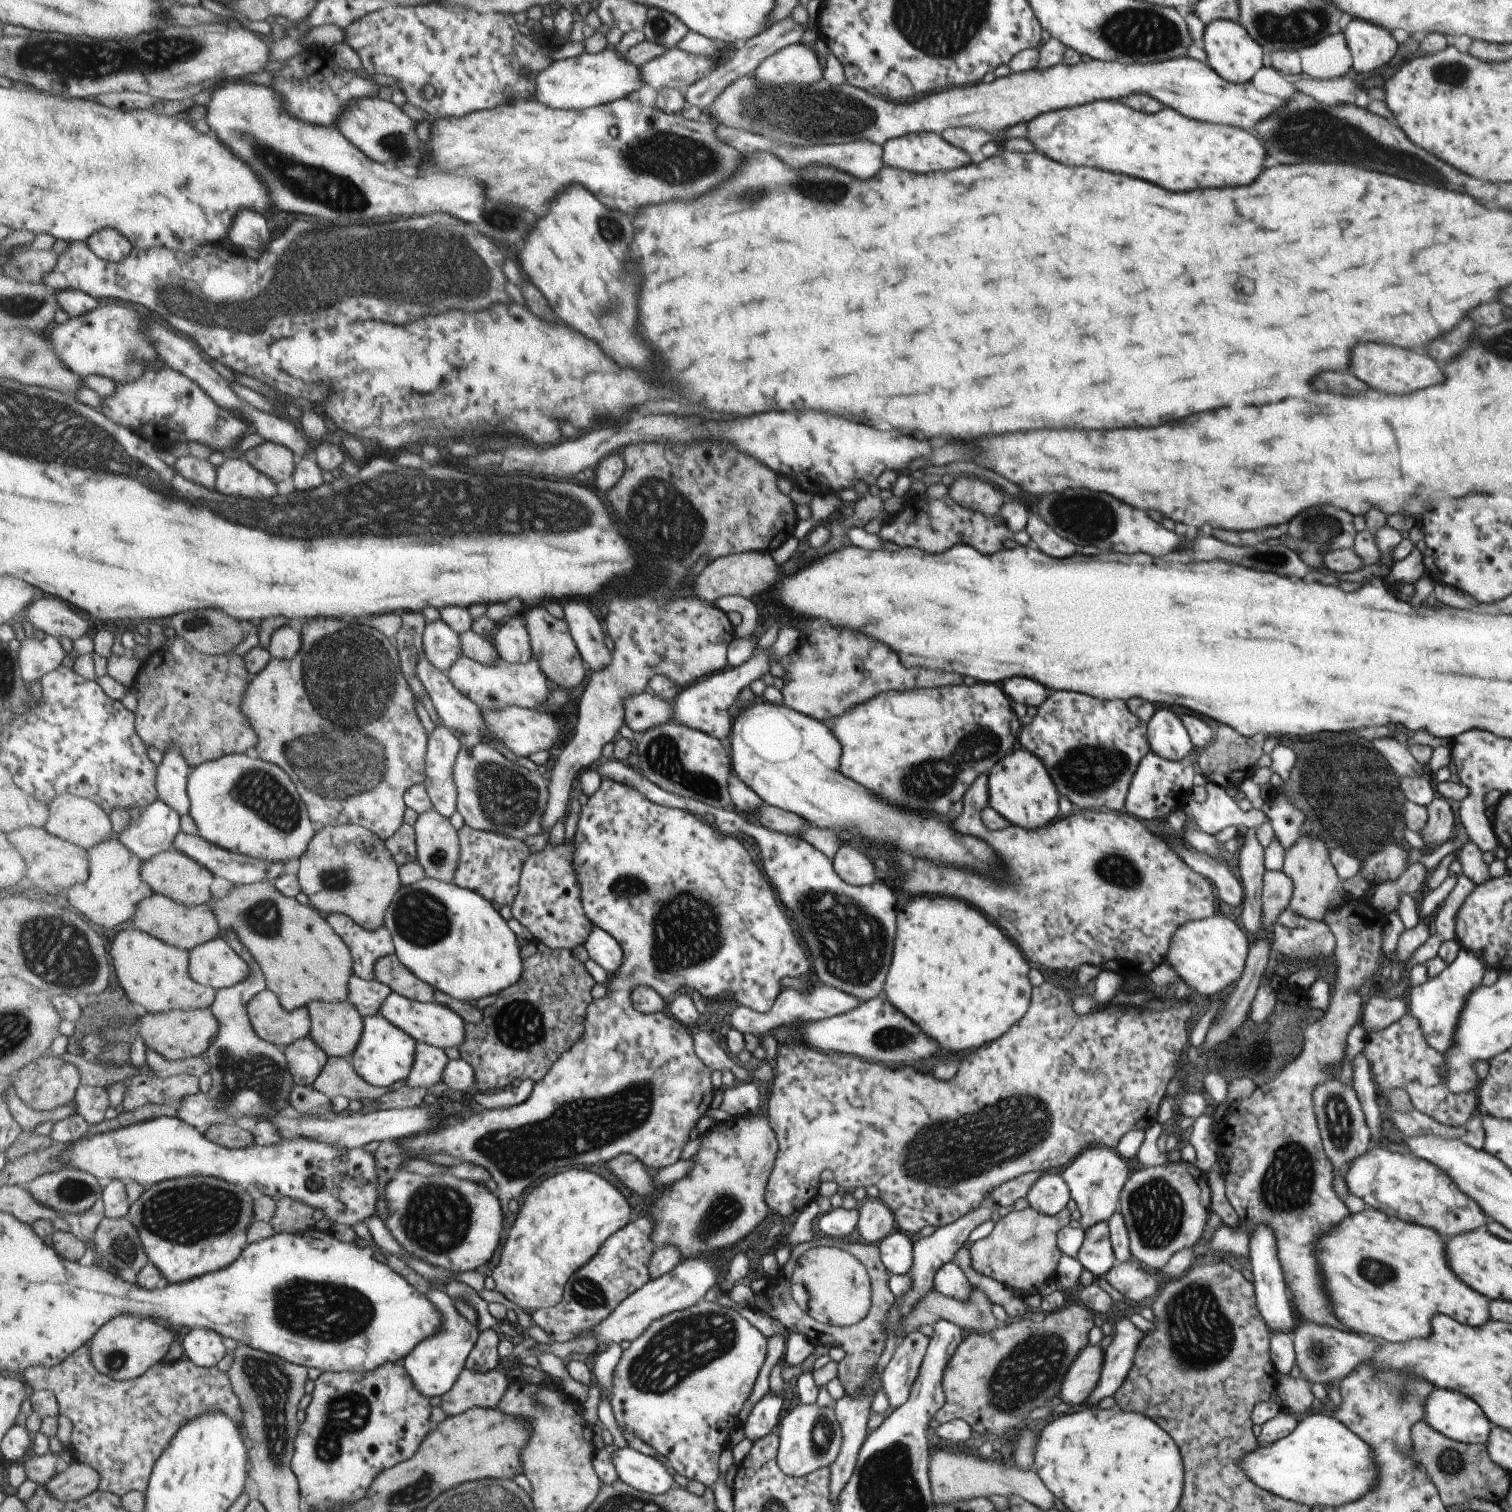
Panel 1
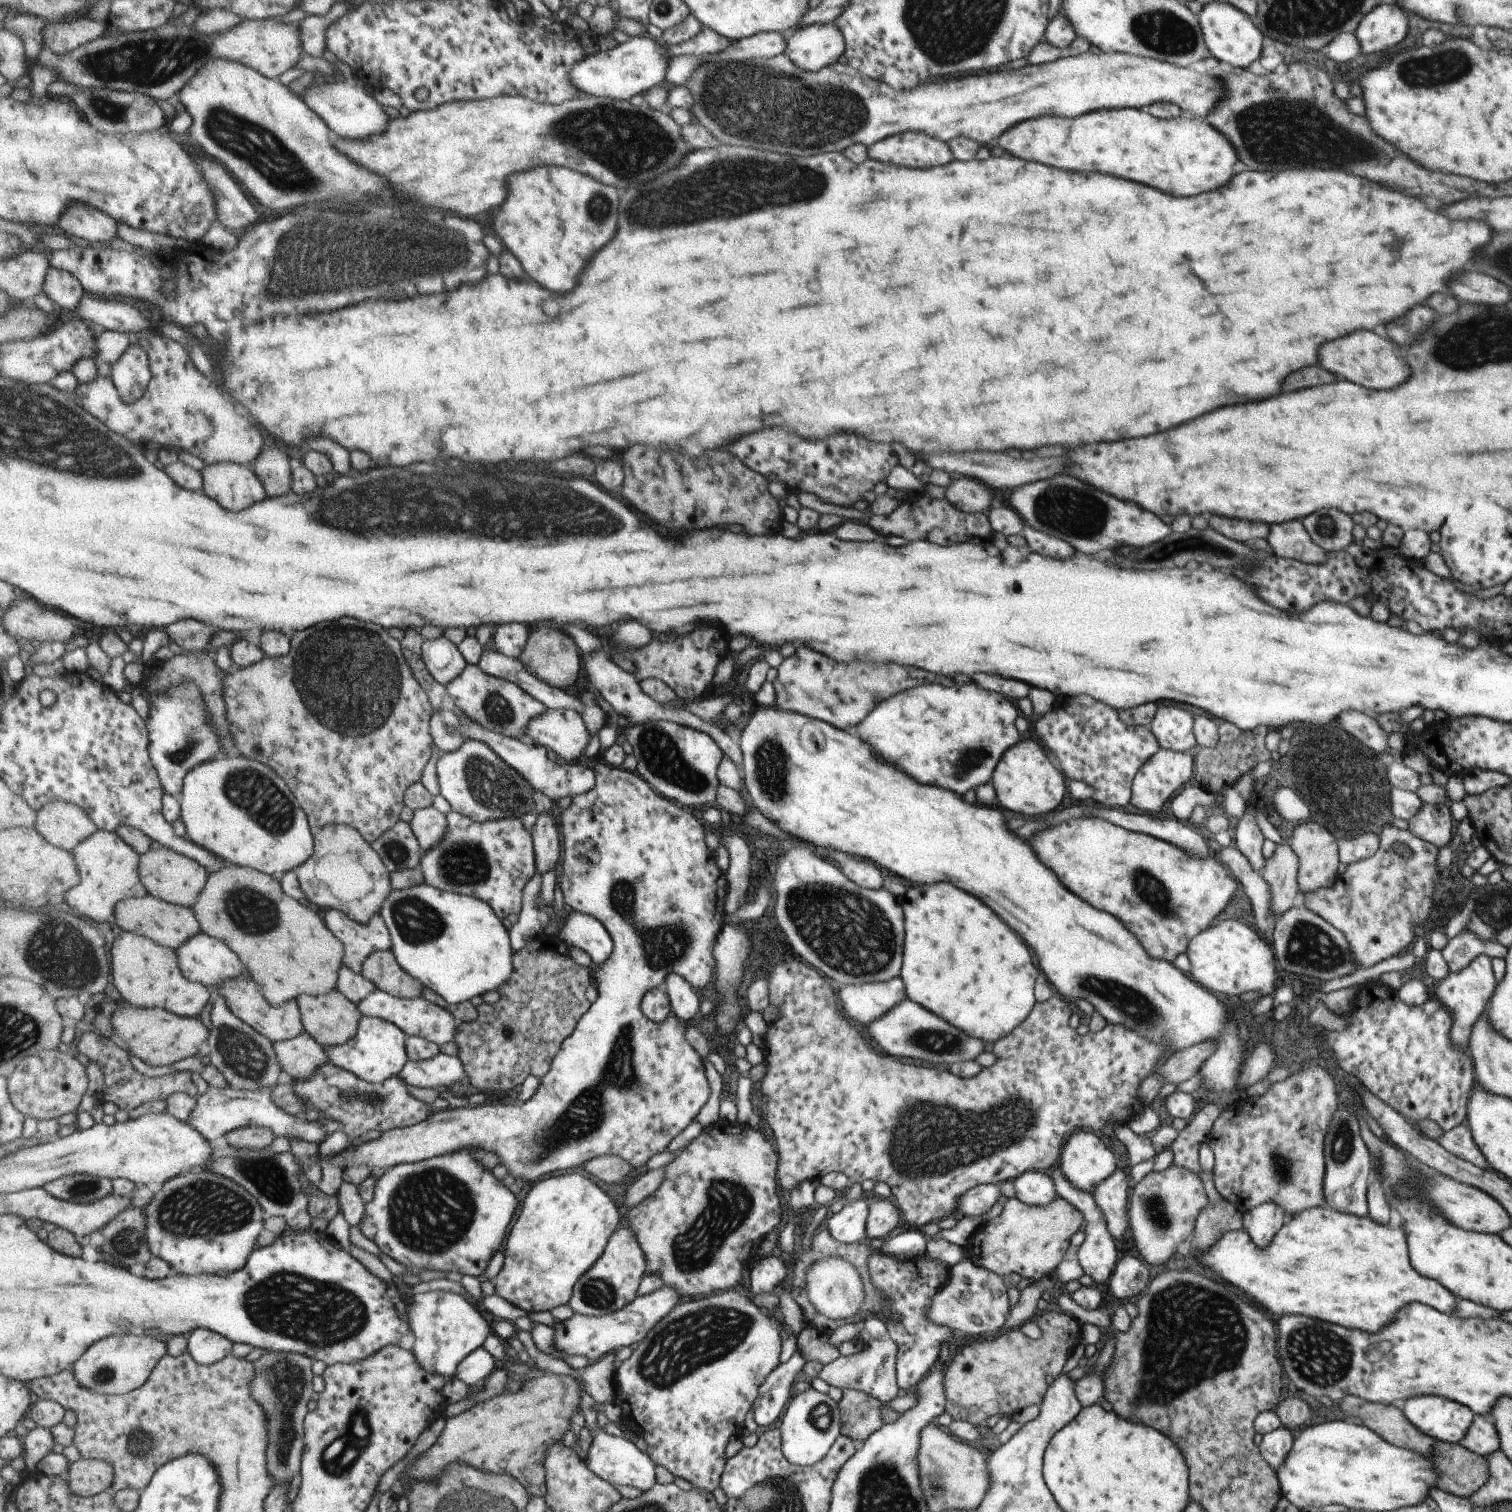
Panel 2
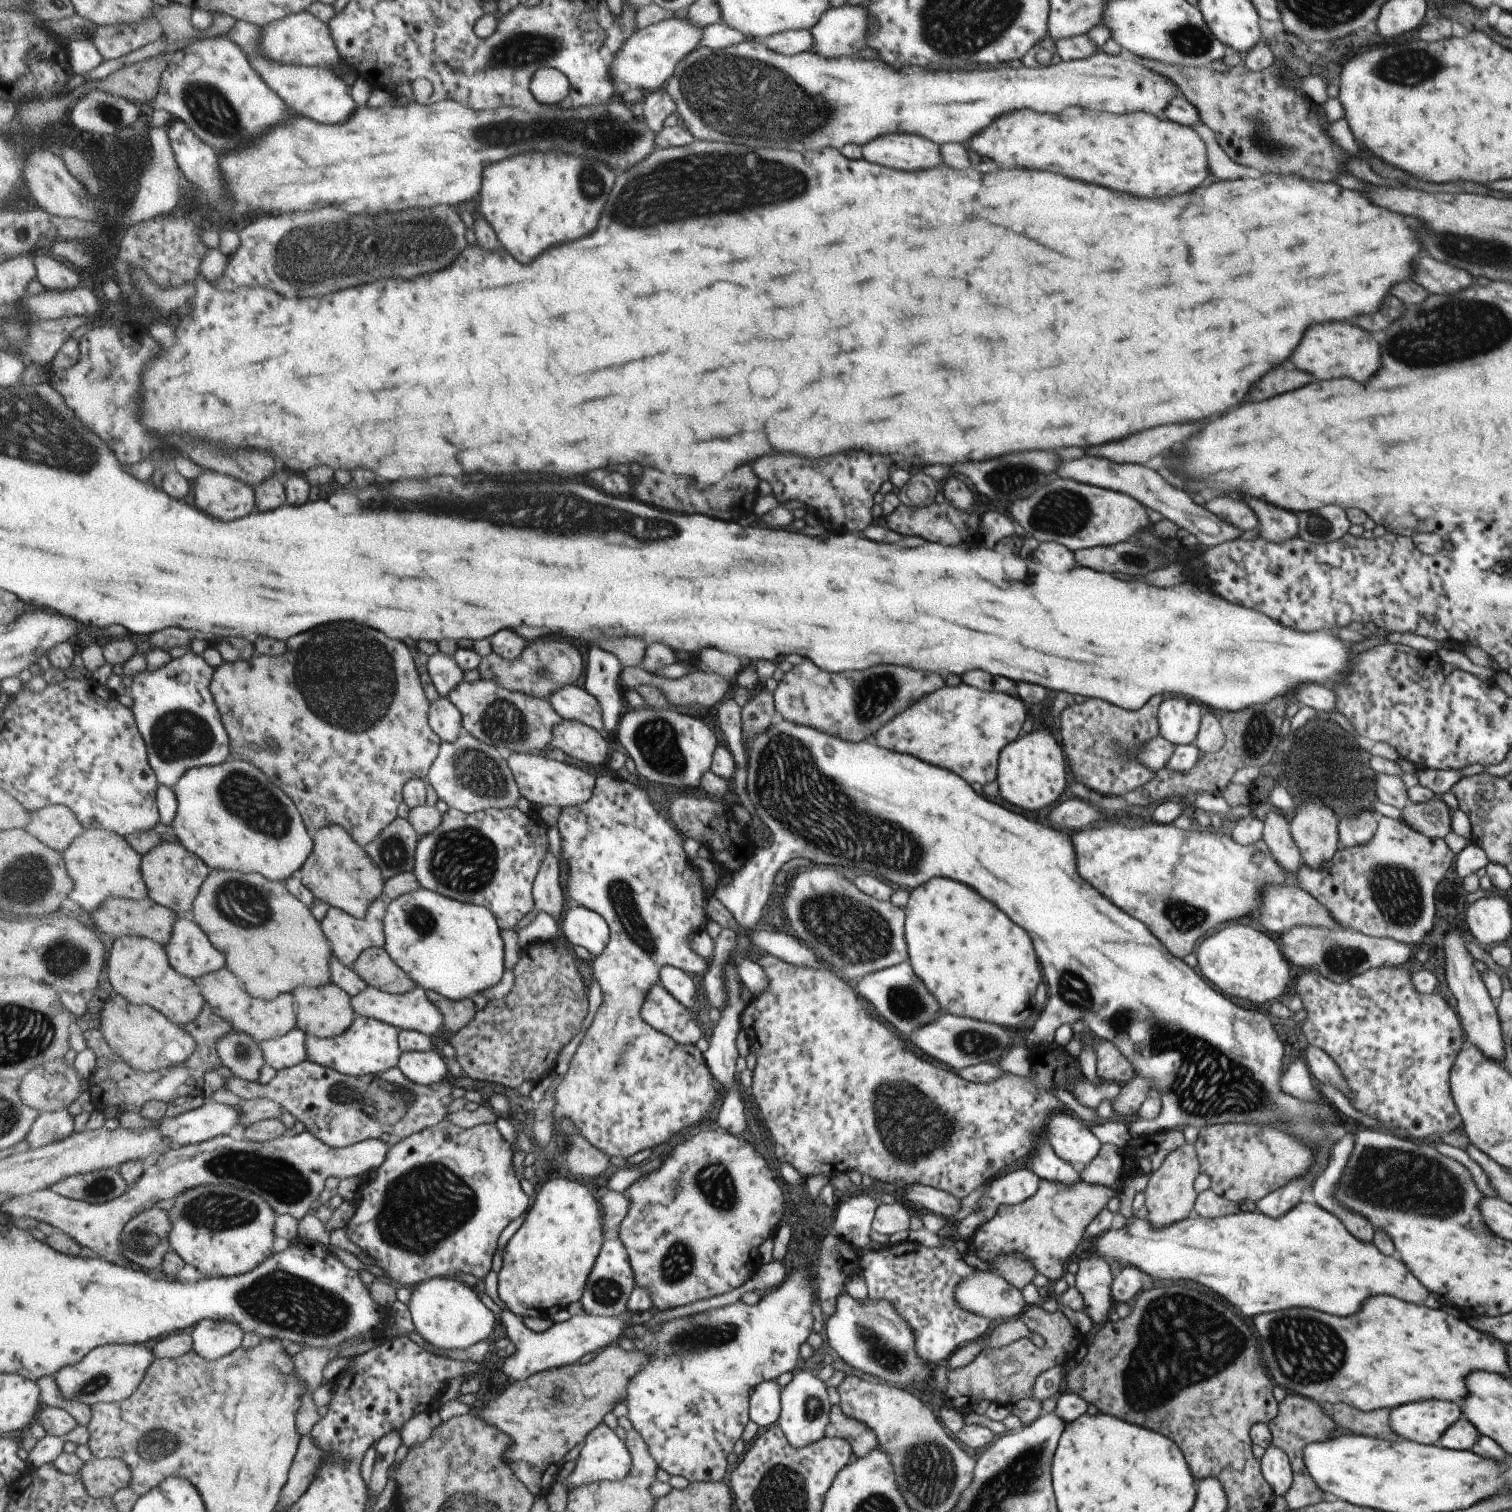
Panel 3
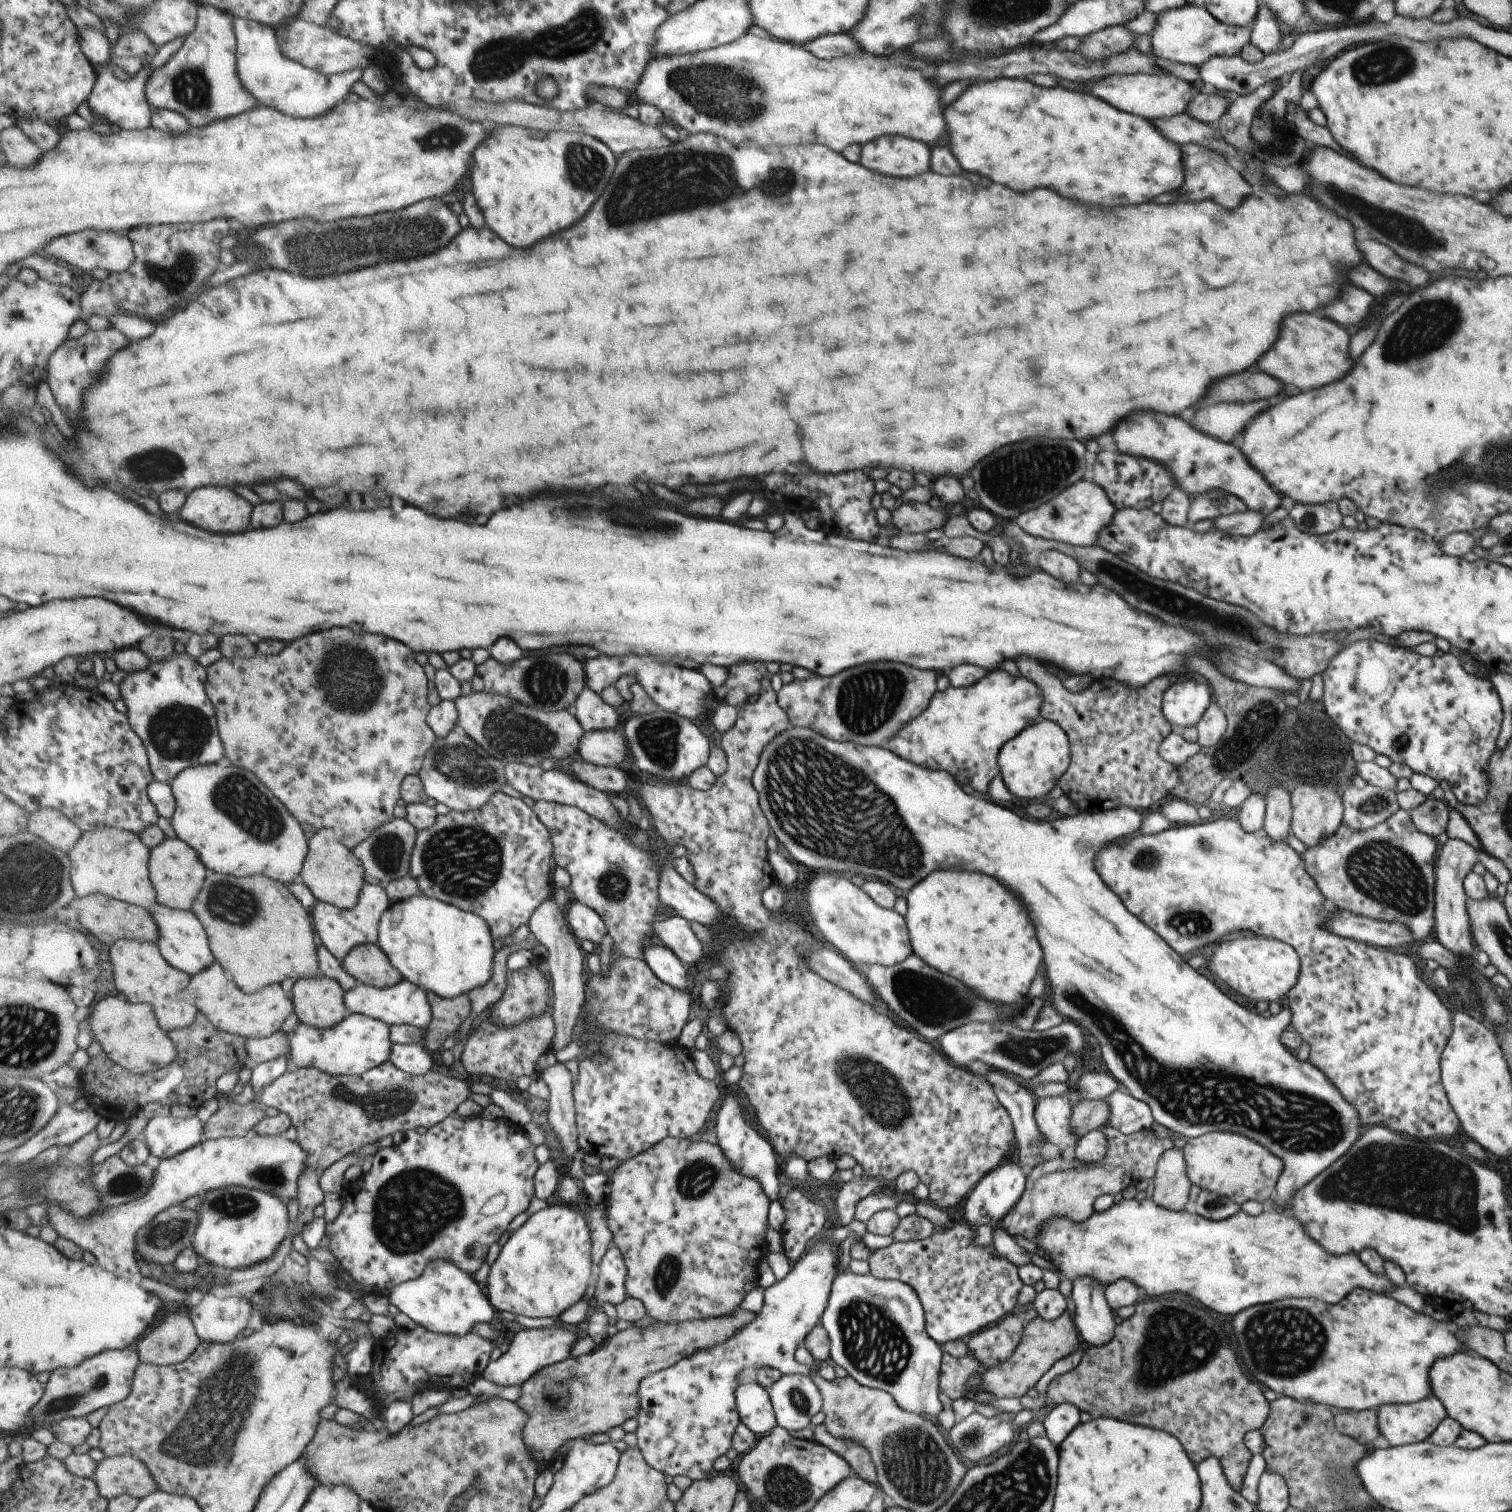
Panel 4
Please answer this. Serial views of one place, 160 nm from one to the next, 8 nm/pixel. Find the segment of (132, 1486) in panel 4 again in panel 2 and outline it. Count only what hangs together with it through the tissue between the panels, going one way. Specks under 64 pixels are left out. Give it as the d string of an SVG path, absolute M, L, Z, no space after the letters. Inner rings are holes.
M82 1459L70 1464L68 1475L71 1492L81 1497L110 1491L115 1481L115 1468L107 1460Z

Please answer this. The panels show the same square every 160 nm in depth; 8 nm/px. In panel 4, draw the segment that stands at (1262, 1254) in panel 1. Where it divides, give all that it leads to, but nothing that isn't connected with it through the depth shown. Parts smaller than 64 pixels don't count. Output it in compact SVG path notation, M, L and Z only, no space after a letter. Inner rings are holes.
M790 725L781 734L775 735L775 738L771 739L769 744L766 744L765 750L767 752L763 752L763 760L758 760L759 764L754 768L755 780L751 778L750 781L755 786L755 792L759 792L759 808L763 808L763 812L767 812L767 820L771 820L773 836L777 838L777 842L781 846L787 848L787 854L795 862L805 864L809 868L821 868L821 870L828 872L831 872L831 870L837 873L857 872L859 874L861 872L861 874L867 874L867 876L875 876L877 880L889 882L889 884L897 886L899 890L909 890L925 874L929 874L931 870L937 870L937 868L977 870L981 874L989 874L995 880L1003 882L1005 888L1013 890L1021 898L1023 906L1029 912L1031 922L1035 924L1035 936L1039 938L1039 946L1043 950L1043 966L1045 966L1045 974L1047 974L1047 980L1049 980L1049 992L1051 992L1051 1000L1039 998L1039 1002L1025 1005L1020 1013L1013 1018L1015 1026L1023 1030L1031 1030L1031 1025L1039 1008L1050 1005L1063 1019L1075 1021L1088 1034L1093 1035L1100 1046L1103 1064L1113 1074L1113 1078L1133 1098L1143 1101L1151 1111L1152 1120L1161 1124L1163 1128L1167 1128L1171 1135L1192 1139L1213 1131L1227 1131L1243 1135L1257 1141L1257 1144L1263 1145L1263 1148L1266 1148L1283 1163L1282 1171L1275 1181L1273 1200L1271 1200L1279 1205L1282 1210L1285 1210L1290 1203L1295 1191L1305 1186L1314 1176L1323 1172L1335 1160L1343 1156L1355 1142L1355 1139L1359 1137L1357 1128L1359 1128L1360 1122L1355 1107L1352 1107L1352 1104L1344 1101L1342 1096L1335 1092L1335 1088L1331 1086L1331 1082L1327 1082L1327 1076L1323 1076L1323 1072L1319 1072L1309 1062L1299 1062L1296 1056L1289 1054L1290 1049L1283 1048L1279 1043L1280 1032L1290 1023L1291 1012L1288 1008L1281 1009L1276 1015L1261 1018L1255 1012L1233 1002L1229 996L1223 994L1205 976L1199 974L1197 970L1189 968L1155 932L1151 932L1145 924L1141 924L1135 916L1131 916L1125 910L1125 906L1119 904L1119 898L1107 886L1103 888L1103 882L1099 880L1099 876L1093 868L1095 852L1101 850L1103 844L1107 844L1107 842L1137 834L1144 817L1143 813L1121 807L1101 812L1087 811L1083 814L1075 814L1075 816L1061 816L1055 822L1037 822L1037 820L1025 822L1025 818L1017 816L1015 812L1011 812L1007 808L1001 808L1001 806L997 806L989 800L983 800L979 796L961 792L957 782L949 774L945 776L945 772L939 772L939 770L933 772L933 770L913 766L910 762L899 758L884 747L859 746L847 741L832 741L807 727Z

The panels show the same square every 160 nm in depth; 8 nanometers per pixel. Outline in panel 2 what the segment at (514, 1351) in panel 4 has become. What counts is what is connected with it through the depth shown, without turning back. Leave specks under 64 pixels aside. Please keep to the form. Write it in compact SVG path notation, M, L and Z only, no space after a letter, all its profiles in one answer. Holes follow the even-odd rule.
M664 1286L657 1292L651 1292L646 1296L638 1296L626 1308L606 1316L583 1316L574 1314L570 1319L563 1321L555 1328L554 1348L563 1356L583 1356L588 1360L599 1361L607 1354L624 1346L641 1343L651 1330L655 1328L665 1316L668 1316L679 1306L685 1298L679 1294L679 1288Z

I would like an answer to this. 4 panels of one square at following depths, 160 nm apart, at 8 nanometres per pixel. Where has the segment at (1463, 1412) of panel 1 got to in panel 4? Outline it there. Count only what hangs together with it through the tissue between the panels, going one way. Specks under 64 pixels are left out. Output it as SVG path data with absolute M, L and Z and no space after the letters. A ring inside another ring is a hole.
M1429 1393L1424 1399L1410 1403L1380 1404L1376 1409L1376 1425L1387 1447L1400 1447L1425 1441L1446 1417L1443 1405Z

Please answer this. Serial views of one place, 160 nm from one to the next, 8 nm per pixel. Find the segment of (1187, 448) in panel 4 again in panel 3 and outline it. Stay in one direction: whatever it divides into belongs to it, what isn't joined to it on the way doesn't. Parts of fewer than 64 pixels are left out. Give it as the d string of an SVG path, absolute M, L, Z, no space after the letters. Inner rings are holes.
M1243 496L1243 500L1255 512L1257 522L1259 522L1258 534L1263 540L1277 544L1295 536L1297 522L1291 512L1285 512L1267 502L1259 502L1255 506L1255 498L1251 496Z

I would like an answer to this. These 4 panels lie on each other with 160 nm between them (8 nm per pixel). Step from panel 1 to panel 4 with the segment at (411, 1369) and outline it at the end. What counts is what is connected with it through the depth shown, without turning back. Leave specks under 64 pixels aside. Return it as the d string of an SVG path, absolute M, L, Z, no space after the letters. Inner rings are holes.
M449 1259L434 1260L418 1279L403 1283L388 1292L388 1298L391 1304L417 1324L444 1335L466 1335L475 1324L491 1322L497 1310L490 1297L483 1294L473 1275Z

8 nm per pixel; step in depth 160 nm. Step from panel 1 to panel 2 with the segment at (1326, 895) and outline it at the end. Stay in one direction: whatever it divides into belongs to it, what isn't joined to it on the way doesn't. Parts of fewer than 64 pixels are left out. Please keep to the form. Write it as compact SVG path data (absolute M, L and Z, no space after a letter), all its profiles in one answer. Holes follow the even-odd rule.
M1301 822L1291 827L1289 837L1289 848L1297 856L1297 892L1315 892L1319 888L1329 888L1335 884L1337 874L1338 860L1338 842L1331 832L1321 828L1315 822Z

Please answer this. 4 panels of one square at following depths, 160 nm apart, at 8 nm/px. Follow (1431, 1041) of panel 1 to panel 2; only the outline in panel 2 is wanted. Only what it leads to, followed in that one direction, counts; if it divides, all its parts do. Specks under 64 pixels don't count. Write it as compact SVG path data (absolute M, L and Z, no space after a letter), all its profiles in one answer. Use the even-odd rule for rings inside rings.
M1479 954L1469 962L1465 968L1459 972L1449 972L1443 980L1435 983L1433 991L1435 1000L1449 1012L1451 1016L1451 1026L1449 1026L1449 1040L1451 1046L1459 1052L1468 1052L1469 1036L1471 1036L1471 1026L1473 1022L1484 1012L1487 1002L1491 999L1491 994L1498 983L1493 978L1490 959L1485 954Z

